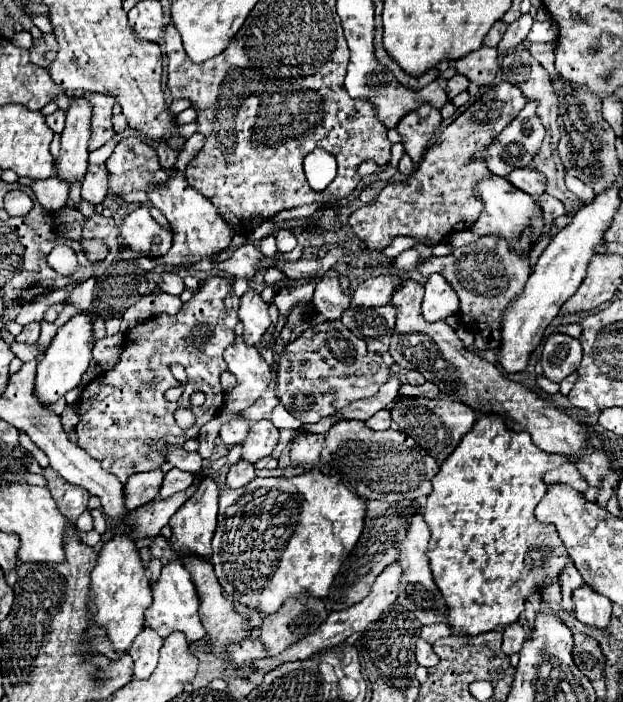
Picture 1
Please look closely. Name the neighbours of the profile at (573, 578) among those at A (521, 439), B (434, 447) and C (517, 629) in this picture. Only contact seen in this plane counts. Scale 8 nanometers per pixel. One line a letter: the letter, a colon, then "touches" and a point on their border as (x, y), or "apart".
A: touches (562, 569)
B: apart
C: apart

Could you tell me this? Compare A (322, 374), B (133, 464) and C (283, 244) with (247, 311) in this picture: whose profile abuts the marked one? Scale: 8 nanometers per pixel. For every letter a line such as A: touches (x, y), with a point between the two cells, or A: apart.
A: apart
B: touches (238, 309)
C: apart

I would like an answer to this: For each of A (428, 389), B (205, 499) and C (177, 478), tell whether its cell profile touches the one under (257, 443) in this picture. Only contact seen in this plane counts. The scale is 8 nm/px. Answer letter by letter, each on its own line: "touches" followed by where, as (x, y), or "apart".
A: apart
B: apart
C: apart

